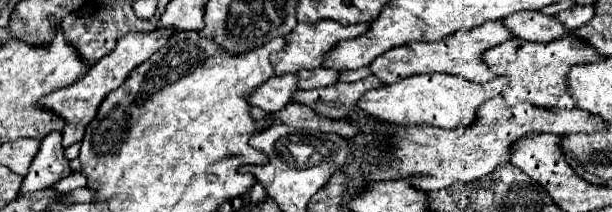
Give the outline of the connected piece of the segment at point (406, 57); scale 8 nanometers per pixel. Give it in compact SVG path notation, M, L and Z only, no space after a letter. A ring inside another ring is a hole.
M489 21L489 23L483 23L469 31L451 33L449 37L435 41L435 43L411 43L411 45L407 43L407 45L395 47L395 49L379 55L377 61L371 63L371 71L385 85L397 83L405 77L419 75L419 73L453 73L453 75L461 75L473 83L487 83L487 81L493 81L497 77L497 73L491 73L491 69L487 69L487 65L483 65L483 53L507 39L511 39L511 31L503 25L503 21Z

